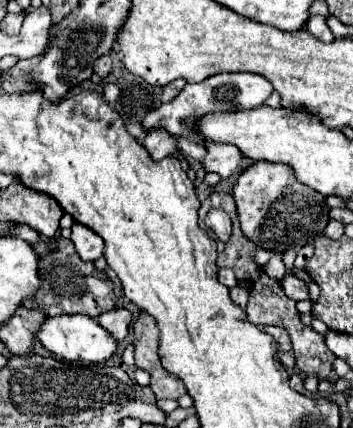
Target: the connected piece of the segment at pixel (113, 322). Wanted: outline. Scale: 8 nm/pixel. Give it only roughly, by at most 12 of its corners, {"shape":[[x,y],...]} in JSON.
{"shape":[[112,309],[96,321],[116,339],[126,337],[130,311]]}

